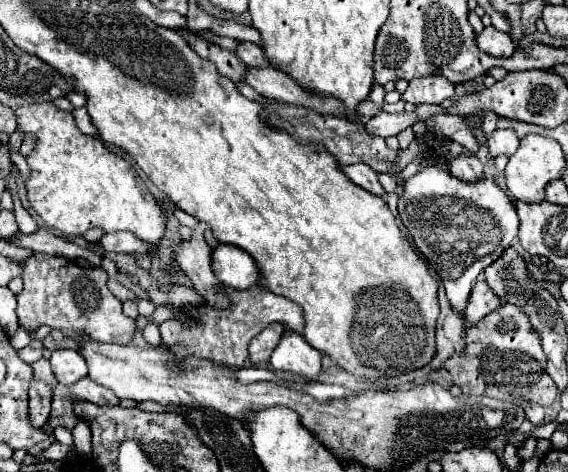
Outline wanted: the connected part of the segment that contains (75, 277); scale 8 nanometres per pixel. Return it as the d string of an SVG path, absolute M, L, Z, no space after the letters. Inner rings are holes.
M35 252L31 258L23 260L21 266L23 290L17 294L17 316L19 324L31 336L35 336L35 330L45 324L61 330L75 342L83 336L95 342L131 342L135 334L135 320L123 314L119 298L115 298L115 294L107 288L107 272L103 268L81 268L67 258L41 252Z

